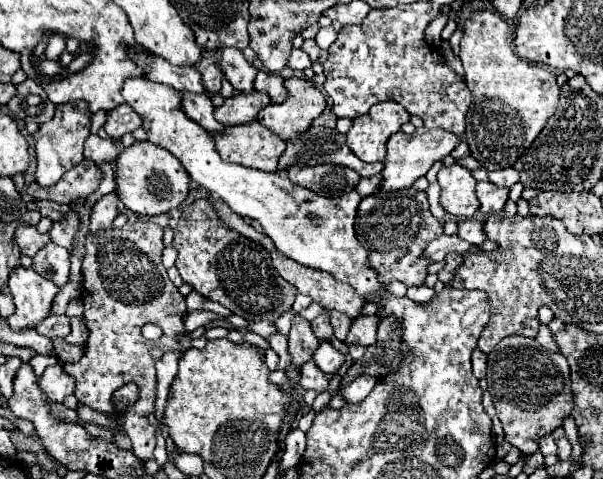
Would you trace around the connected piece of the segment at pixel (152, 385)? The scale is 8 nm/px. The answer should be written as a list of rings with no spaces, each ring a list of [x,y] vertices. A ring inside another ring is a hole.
[[[130,223],[120,229],[106,229],[98,235],[86,237],[86,255],[82,261],[82,287],[84,287],[84,319],[88,327],[88,341],[84,347],[84,355],[78,363],[64,365],[64,371],[76,379],[76,391],[74,395],[82,405],[88,405],[102,413],[112,413],[110,395],[122,387],[124,383],[136,383],[140,387],[138,401],[128,407],[128,411],[122,415],[122,425],[132,441],[132,451],[140,459],[152,459],[152,451],[156,447],[156,427],[148,423],[148,415],[154,413],[154,401],[156,401],[156,369],[154,363],[164,353],[180,351],[192,347],[192,337],[184,329],[184,317],[188,313],[186,309],[186,297],[180,295],[178,287],[168,279],[166,267],[162,265],[162,227],[156,223]],[[154,323],[158,325],[164,335],[158,341],[146,341],[140,333],[142,325]]]

